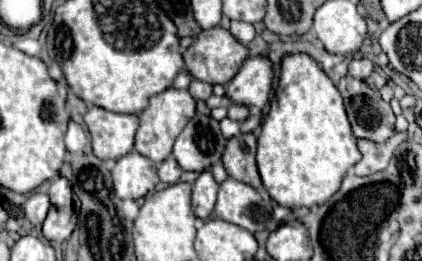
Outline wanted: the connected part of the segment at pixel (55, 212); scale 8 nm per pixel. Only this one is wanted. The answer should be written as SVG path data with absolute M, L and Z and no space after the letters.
M52 207L48 211L48 217L44 221L44 227L42 227L42 233L48 241L66 241L72 231L76 227L76 213L74 211L66 211L66 209L58 209L58 207Z

